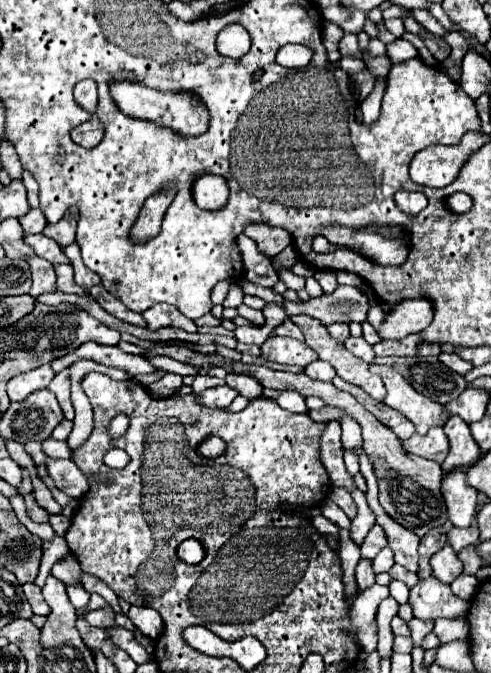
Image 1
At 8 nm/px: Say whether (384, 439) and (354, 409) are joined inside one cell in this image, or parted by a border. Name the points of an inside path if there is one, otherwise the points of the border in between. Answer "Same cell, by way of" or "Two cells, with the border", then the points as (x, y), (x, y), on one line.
Same cell, by way of (369, 425)

